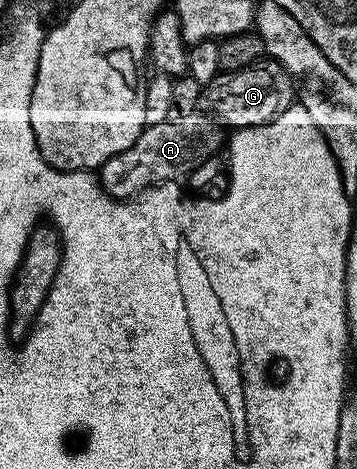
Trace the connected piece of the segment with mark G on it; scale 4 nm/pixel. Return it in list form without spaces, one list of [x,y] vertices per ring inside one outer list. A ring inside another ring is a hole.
[[[263,58],[244,70],[222,72],[217,80],[205,85],[204,108],[219,125],[227,129],[230,127],[230,130],[268,124],[295,103],[294,84],[295,77],[286,72],[284,66],[269,58]]]

